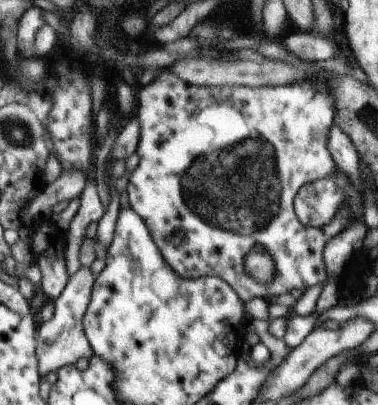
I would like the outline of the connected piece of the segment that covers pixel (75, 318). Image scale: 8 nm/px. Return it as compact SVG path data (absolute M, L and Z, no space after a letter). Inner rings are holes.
M80 266L80 270L69 278L62 295L54 301L55 312L51 320L38 321L37 350L38 373L47 378L50 372L57 372L66 364L76 364L80 358L90 359L93 356L88 338L84 335L83 319L90 306L92 290L96 276L92 274L90 266Z

